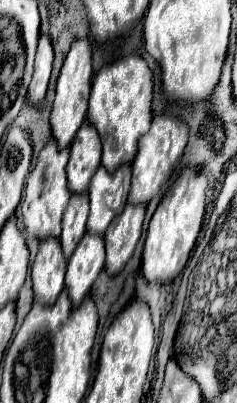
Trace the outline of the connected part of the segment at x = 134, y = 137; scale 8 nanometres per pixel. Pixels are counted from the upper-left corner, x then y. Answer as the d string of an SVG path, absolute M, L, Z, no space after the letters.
M131 54L109 66L103 66L93 78L91 98L89 98L89 116L87 120L95 126L103 144L103 166L115 170L121 164L131 164L137 152L137 140L149 130L151 114L151 92L153 92L153 74L143 58Z

